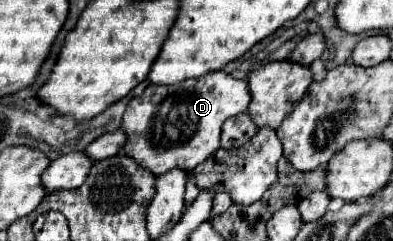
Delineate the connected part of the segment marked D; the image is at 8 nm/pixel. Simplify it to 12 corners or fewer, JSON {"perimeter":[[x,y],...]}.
{"perimeter":[[224,71],[150,83],[124,153],[154,175],[218,151],[250,87]]}

